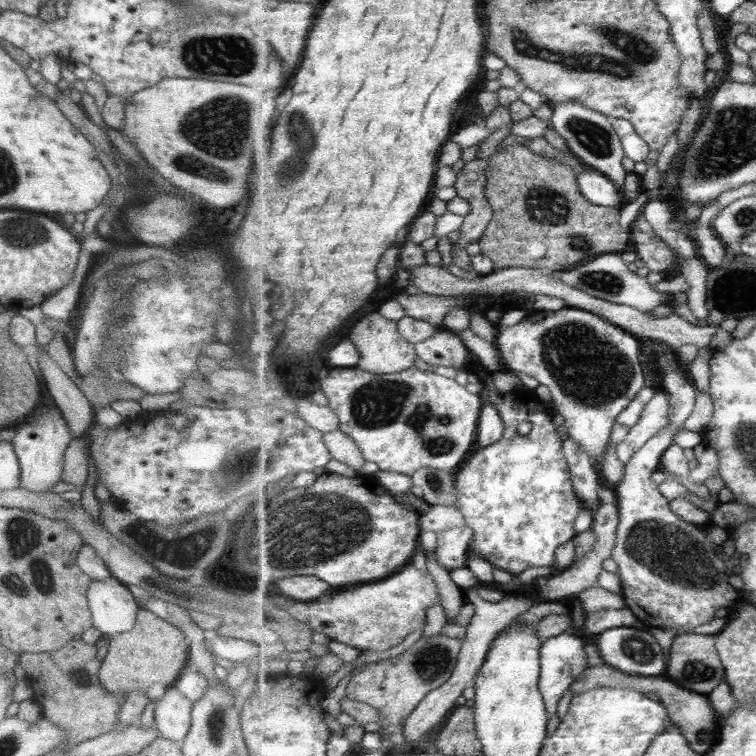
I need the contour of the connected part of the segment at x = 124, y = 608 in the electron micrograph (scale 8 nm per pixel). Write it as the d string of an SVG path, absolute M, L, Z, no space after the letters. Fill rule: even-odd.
M112 577L91 580L86 591L86 602L92 625L109 636L127 632L134 625L139 610L131 592Z

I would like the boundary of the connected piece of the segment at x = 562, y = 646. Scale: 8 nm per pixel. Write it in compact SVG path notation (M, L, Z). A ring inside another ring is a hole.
M563 633L562 635L551 637L543 641L540 654L542 663L540 691L546 702L548 716L555 716L555 714L557 714L559 700L565 696L567 690L570 690L573 682L579 679L588 670L589 662L587 662L585 645L585 641L569 633Z

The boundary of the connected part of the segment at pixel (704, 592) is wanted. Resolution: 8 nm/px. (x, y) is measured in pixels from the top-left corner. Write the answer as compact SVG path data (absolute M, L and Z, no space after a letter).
M663 342L657 360L658 366L663 370L664 379L662 388L670 394L671 416L670 426L664 428L657 436L654 436L639 452L631 458L629 464L624 464L623 477L621 483L616 487L619 498L619 510L621 522L617 530L617 544L613 548L612 558L618 563L619 576L621 577L624 597L627 606L641 614L641 621L648 627L674 628L687 632L697 626L709 624L715 620L715 614L719 608L733 608L737 601L740 601L740 594L737 588L731 586L729 576L732 571L727 569L725 562L717 556L720 547L715 550L712 540L706 532L699 530L697 525L693 525L671 510L669 499L660 491L660 485L653 483L651 476L653 472L662 470L662 456L664 452L673 444L673 432L684 426L684 422L696 407L697 388L688 372L681 370L677 363L677 357L672 345Z

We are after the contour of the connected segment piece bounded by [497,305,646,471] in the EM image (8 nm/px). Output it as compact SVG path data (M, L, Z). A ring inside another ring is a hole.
M566 305L558 311L529 313L529 316L519 324L505 328L503 333L498 333L497 340L502 360L507 367L527 373L548 387L552 397L550 402L552 411L559 412L564 418L569 436L588 452L589 458L596 460L600 471L601 456L607 445L612 443L611 430L615 426L617 417L636 399L646 385L639 358L641 344L637 336L606 321L602 316Z

